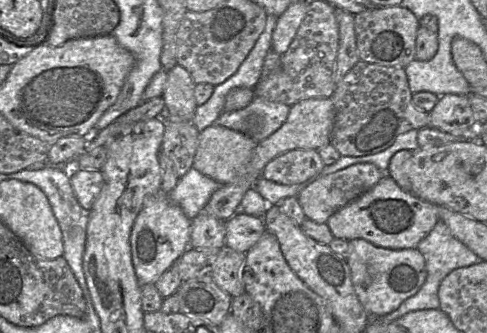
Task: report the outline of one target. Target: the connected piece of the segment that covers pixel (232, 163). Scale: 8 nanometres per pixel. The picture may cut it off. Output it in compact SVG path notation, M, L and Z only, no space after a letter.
M213 124L199 134L192 168L212 178L219 184L228 184L242 175L257 142L250 136Z

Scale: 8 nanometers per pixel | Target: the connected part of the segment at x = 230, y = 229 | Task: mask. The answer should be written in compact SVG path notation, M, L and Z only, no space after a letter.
M236 213L225 221L225 247L247 253L267 231L263 218Z

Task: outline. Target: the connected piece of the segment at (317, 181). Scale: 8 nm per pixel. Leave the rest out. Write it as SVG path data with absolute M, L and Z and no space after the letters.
M366 163L354 164L337 172L318 175L311 179L312 182L298 195L306 219L320 224L326 223L331 215L377 184L384 174L374 164Z

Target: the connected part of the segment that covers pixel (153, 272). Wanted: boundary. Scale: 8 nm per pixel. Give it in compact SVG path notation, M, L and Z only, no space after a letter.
M161 190L148 196L130 234L132 262L139 286L154 284L190 247L191 220Z

